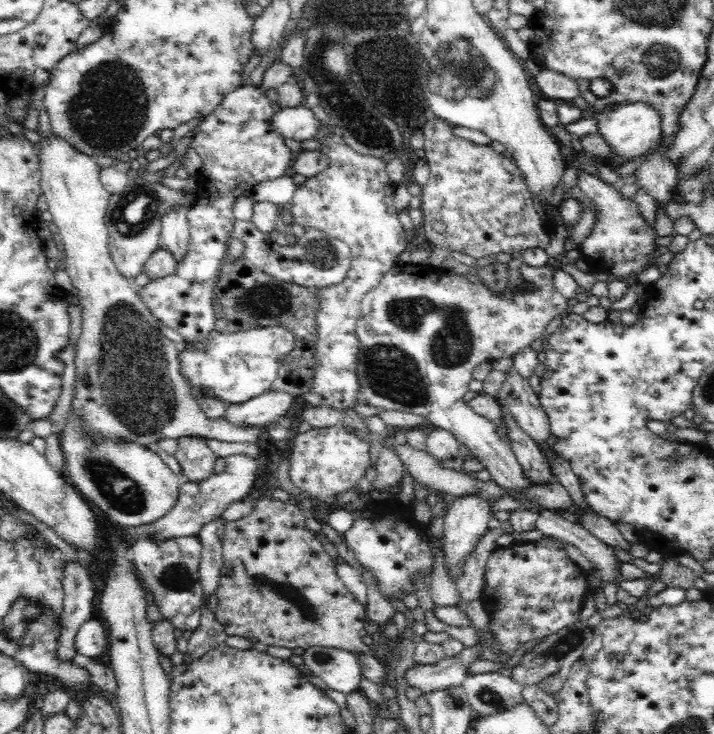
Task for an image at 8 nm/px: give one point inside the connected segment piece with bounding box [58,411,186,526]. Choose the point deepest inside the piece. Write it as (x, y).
(130, 483)

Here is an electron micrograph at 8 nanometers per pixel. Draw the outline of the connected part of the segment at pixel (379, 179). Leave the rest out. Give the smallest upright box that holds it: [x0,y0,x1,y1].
[292,123,407,411]

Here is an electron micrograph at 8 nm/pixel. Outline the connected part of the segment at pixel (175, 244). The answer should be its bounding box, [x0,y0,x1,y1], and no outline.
[159,206,189,264]

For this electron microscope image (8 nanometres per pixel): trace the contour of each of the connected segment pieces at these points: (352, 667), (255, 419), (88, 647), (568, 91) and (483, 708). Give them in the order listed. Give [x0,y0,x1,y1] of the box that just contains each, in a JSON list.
[[302,646,363,695],[224,391,296,426],[75,618,109,659],[533,67,578,102],[462,672,524,716]]

